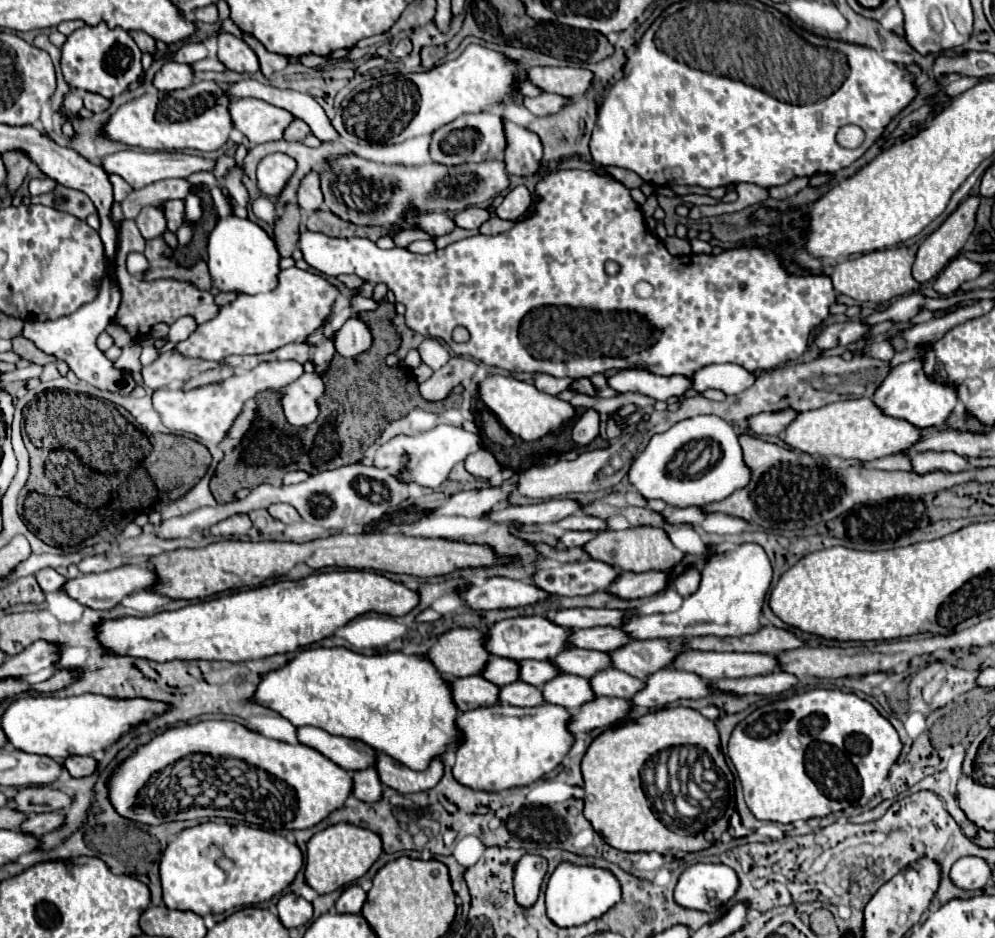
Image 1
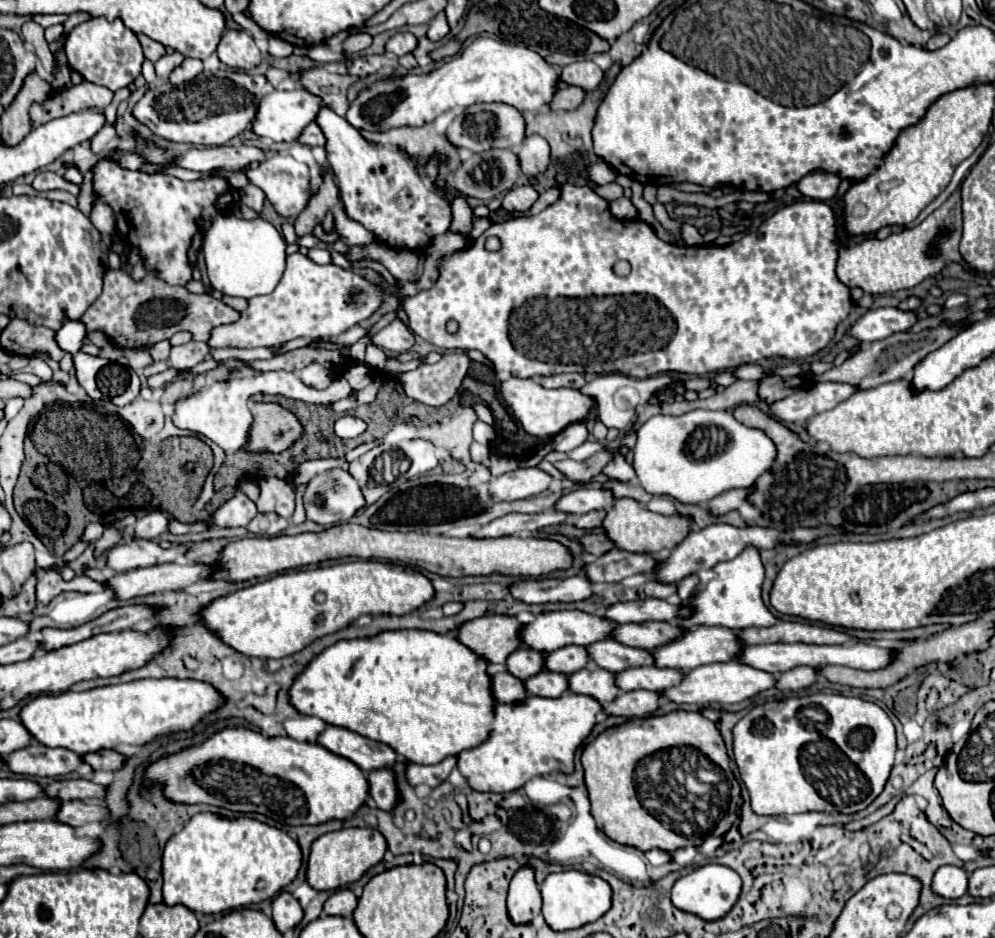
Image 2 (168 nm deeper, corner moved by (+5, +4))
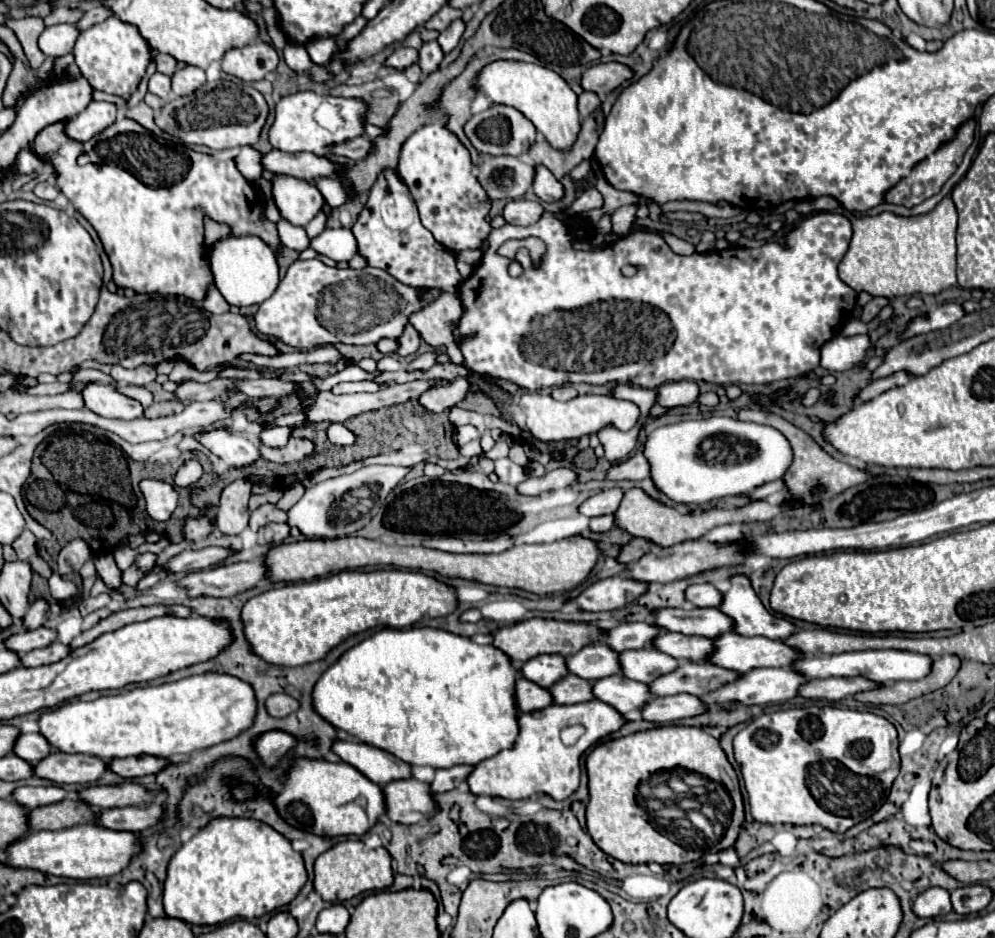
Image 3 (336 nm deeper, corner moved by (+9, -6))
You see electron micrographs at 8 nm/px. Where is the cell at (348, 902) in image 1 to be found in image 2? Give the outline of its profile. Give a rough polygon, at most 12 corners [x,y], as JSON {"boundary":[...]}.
{"boundary":[[337,889],[325,901],[327,915],[351,917],[357,897],[351,889]]}

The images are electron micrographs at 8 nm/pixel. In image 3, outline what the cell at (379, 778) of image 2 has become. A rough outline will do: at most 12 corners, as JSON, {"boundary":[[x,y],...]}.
{"boundary":[[413,777],[383,791],[397,823],[429,821],[439,811],[431,787]]}

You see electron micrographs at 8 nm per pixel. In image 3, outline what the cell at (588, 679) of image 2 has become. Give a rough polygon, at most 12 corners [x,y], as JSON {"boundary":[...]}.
{"boundary":[[605,677],[593,683],[597,699],[629,721],[643,721],[649,685]]}

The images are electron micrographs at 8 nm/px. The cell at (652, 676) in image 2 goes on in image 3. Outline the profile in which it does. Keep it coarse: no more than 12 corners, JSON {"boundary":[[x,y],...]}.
{"boundary":[[679,661],[673,673],[649,683],[657,697],[707,695],[737,671]]}

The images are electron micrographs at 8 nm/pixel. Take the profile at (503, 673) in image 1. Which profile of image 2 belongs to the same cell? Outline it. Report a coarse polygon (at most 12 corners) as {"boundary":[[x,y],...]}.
{"boundary":[[519,647],[505,661],[521,681],[543,669],[543,655]]}

